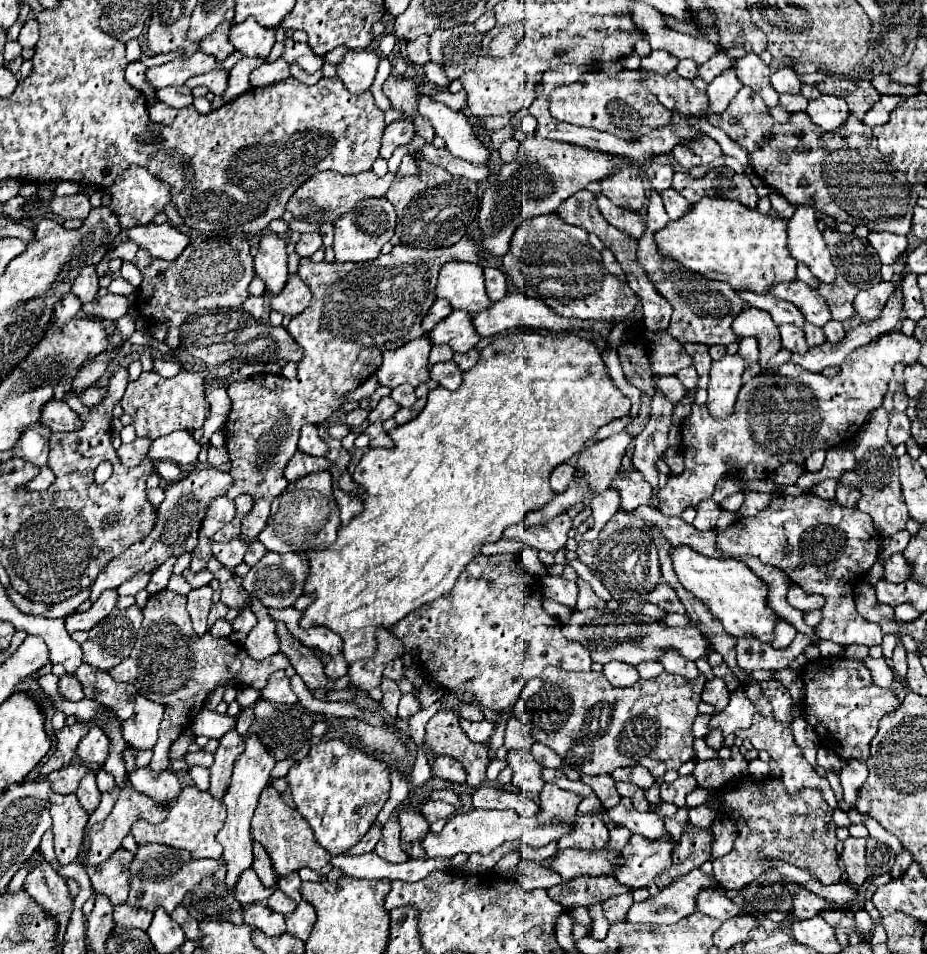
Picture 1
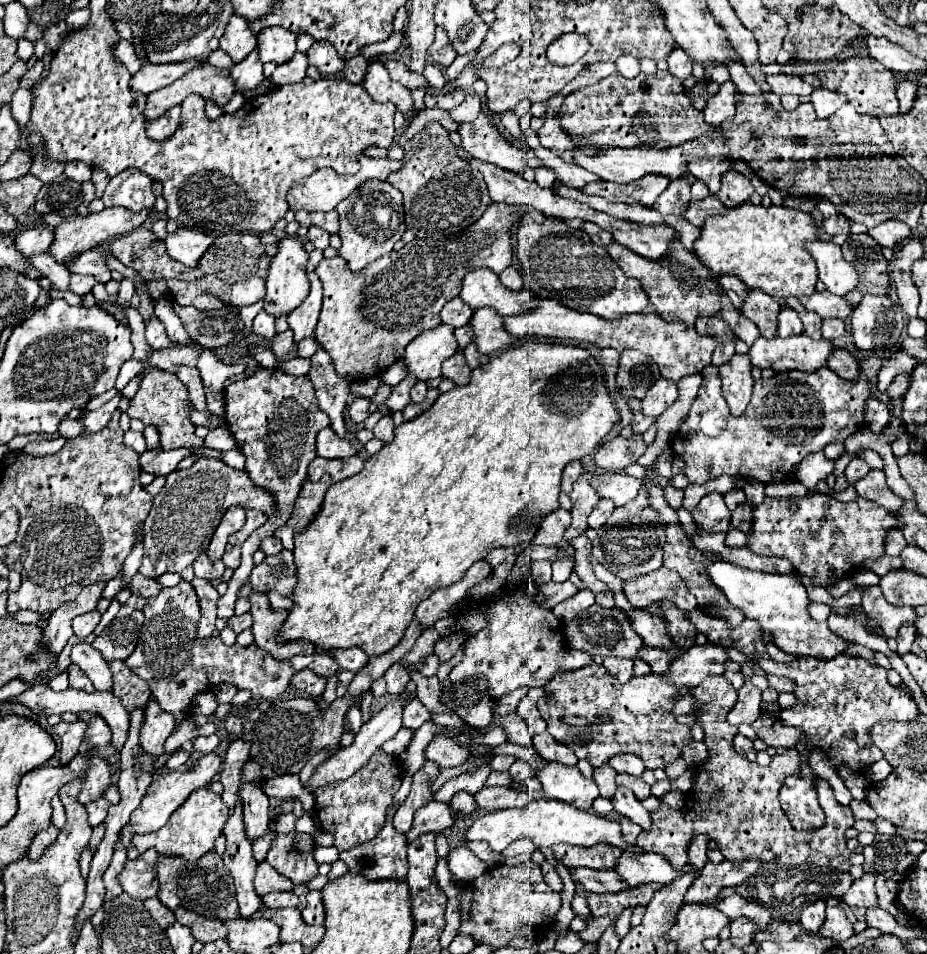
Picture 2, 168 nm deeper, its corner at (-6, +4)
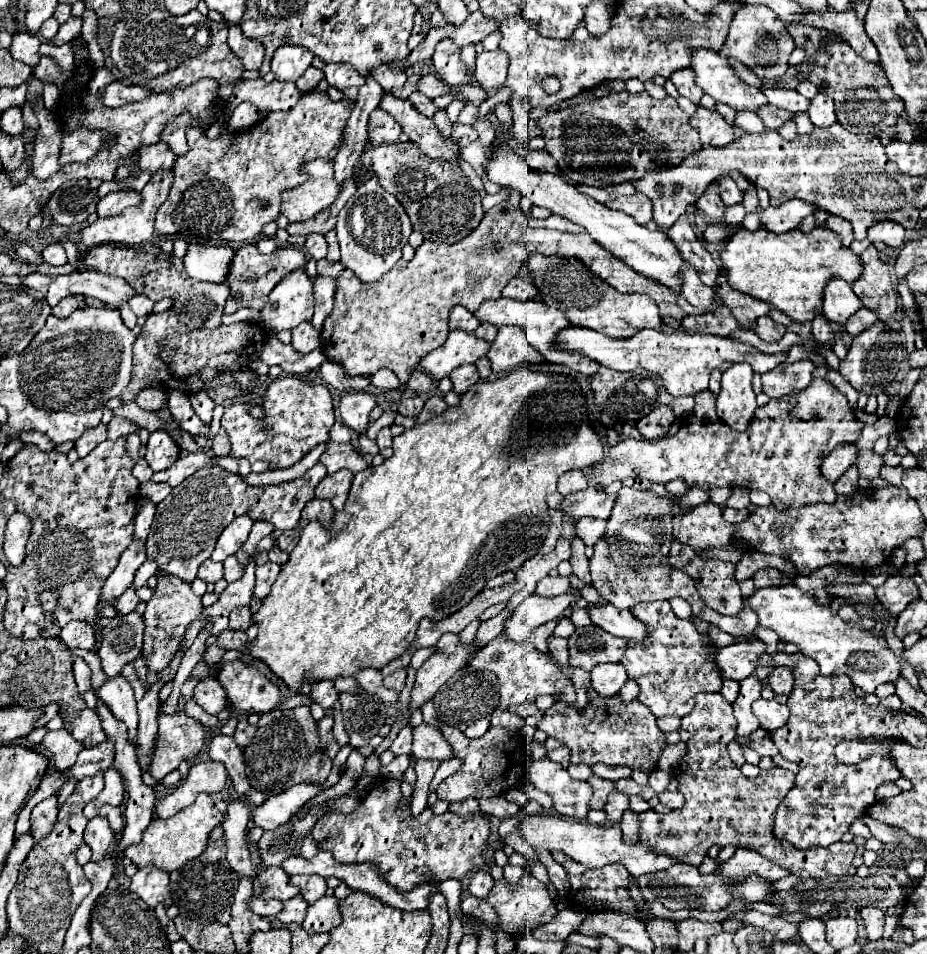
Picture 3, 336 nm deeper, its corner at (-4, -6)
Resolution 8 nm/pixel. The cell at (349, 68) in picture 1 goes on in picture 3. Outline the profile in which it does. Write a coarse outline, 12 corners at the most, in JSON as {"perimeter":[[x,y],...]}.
{"perimeter":[[384,94],[380,108],[430,158],[456,162],[460,146],[408,100]]}

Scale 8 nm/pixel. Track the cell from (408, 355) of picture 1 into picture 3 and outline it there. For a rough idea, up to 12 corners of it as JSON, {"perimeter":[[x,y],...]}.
{"perimeter":[[450,330],[444,346],[420,360],[434,380],[476,364],[492,342]]}

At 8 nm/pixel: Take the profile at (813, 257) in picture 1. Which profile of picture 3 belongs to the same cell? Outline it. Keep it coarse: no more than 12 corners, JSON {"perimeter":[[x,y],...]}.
{"perimeter":[[832,278],[824,290],[824,316],[844,328],[862,308],[852,286]]}

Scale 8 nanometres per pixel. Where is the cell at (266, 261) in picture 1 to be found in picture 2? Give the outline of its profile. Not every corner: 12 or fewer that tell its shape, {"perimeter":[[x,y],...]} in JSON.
{"perimeter":[[298,238],[278,240],[264,310],[292,312],[308,296],[308,254]]}

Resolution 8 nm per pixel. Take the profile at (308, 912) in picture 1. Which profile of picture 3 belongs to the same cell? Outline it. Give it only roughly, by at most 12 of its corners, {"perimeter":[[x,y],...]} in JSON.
{"perimeter":[[324,896],[308,906],[304,930],[330,932],[342,922],[340,900]]}

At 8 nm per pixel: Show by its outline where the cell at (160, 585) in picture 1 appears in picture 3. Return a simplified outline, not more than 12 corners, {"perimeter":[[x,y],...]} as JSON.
{"perimeter":[[130,588],[114,604],[116,612],[126,616],[140,604]]}

